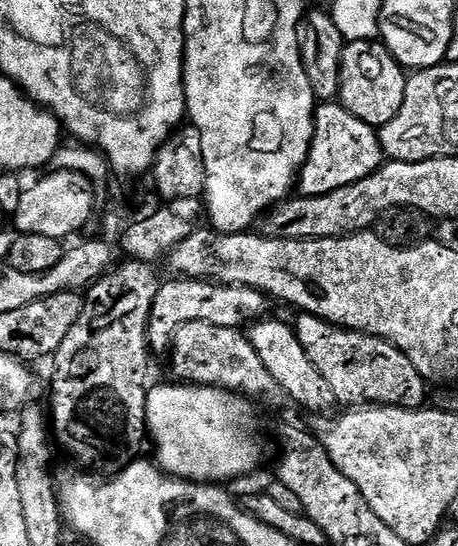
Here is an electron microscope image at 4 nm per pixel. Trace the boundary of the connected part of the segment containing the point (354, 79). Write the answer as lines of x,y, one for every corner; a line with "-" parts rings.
364,39
346,42
342,53
341,93
339,102
359,121
378,129
387,126
403,109
405,94
409,88
406,68
397,62
384,42

